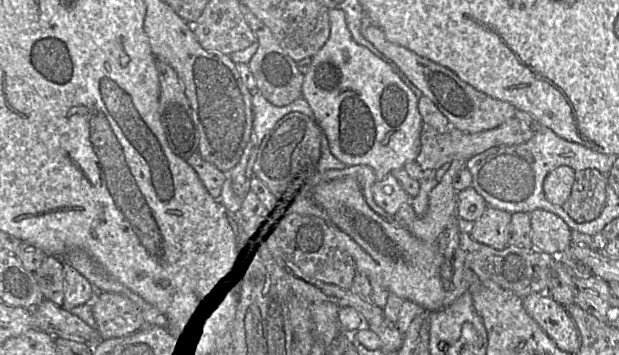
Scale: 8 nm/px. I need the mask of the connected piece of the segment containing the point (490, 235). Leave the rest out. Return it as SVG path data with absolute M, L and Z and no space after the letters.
M488 207L483 215L467 226L470 236L479 243L504 249L508 246L508 226L511 221L509 212Z

